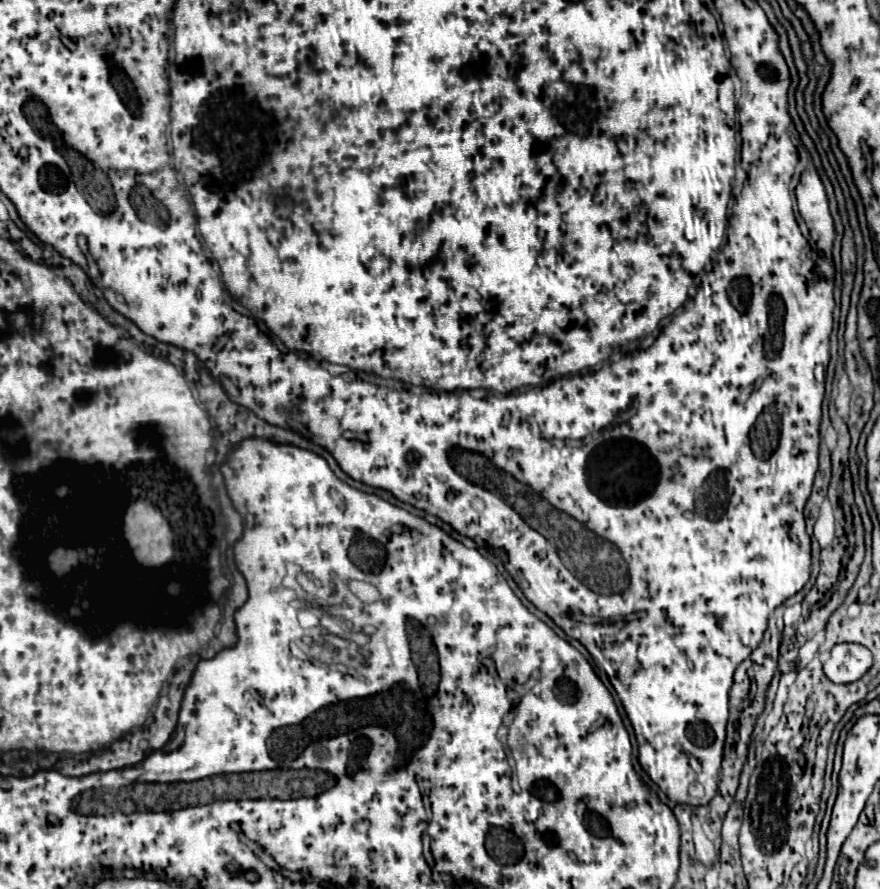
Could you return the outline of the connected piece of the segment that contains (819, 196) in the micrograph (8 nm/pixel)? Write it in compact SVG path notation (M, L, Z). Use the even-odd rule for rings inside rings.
M812 164L800 179L795 189L795 198L798 211L810 229L810 237L816 241L822 253L830 255L836 233L834 233L830 211L828 211L824 185Z

